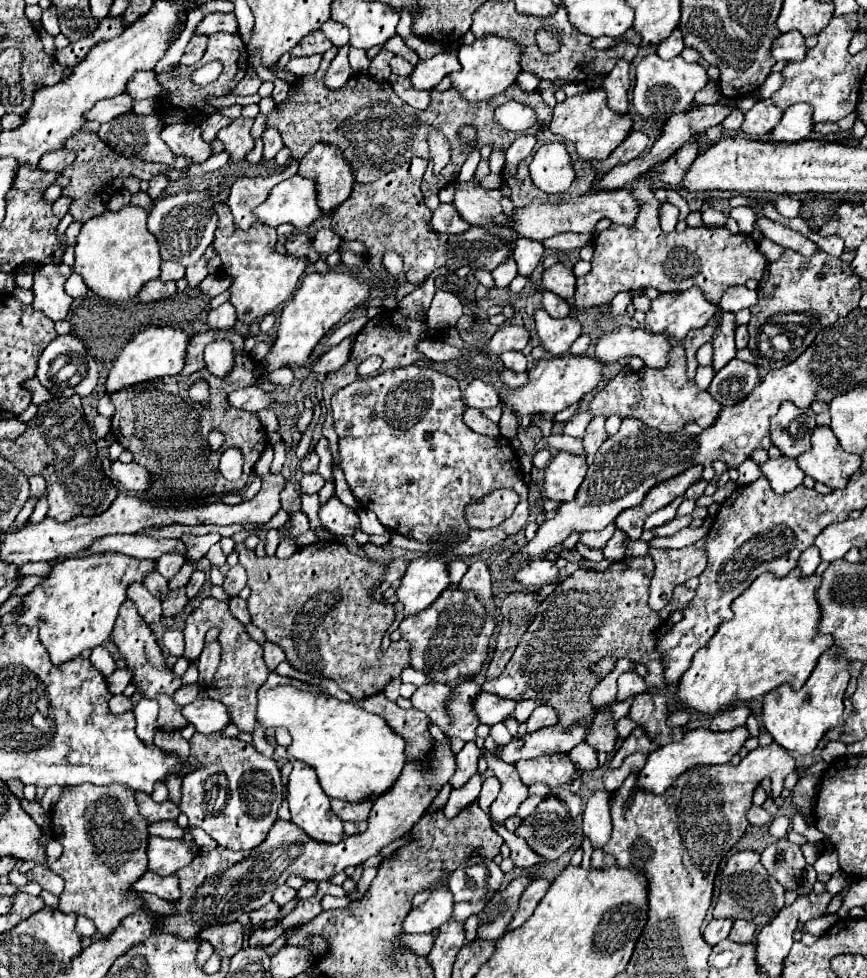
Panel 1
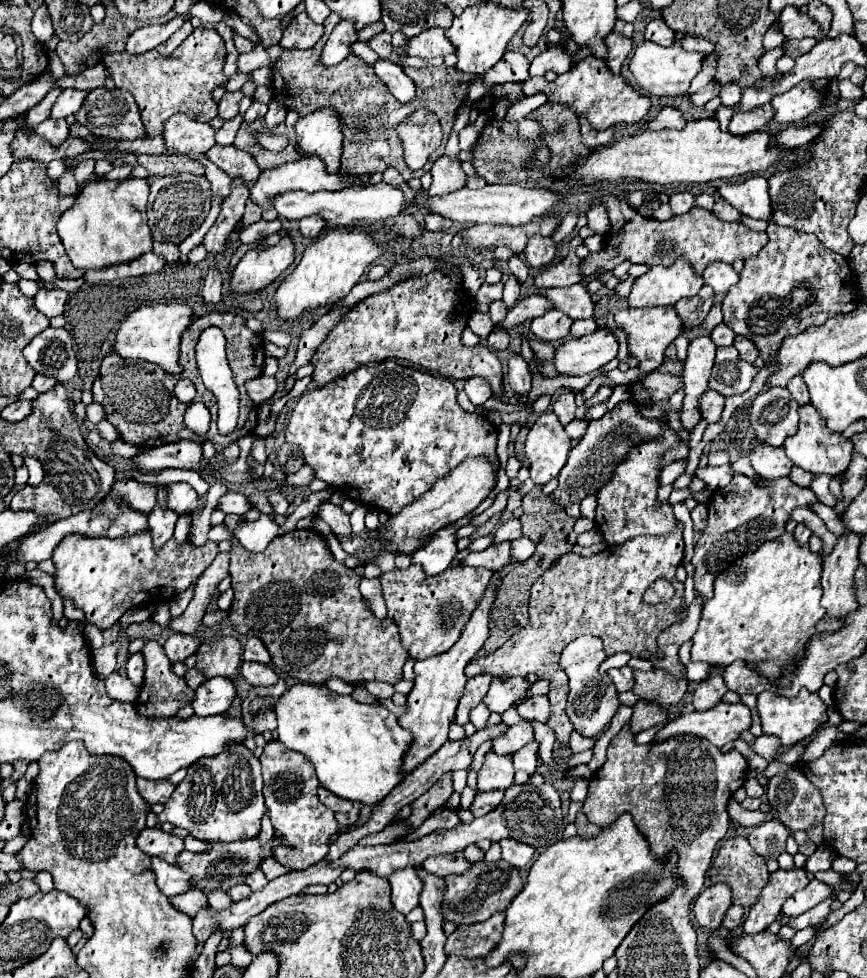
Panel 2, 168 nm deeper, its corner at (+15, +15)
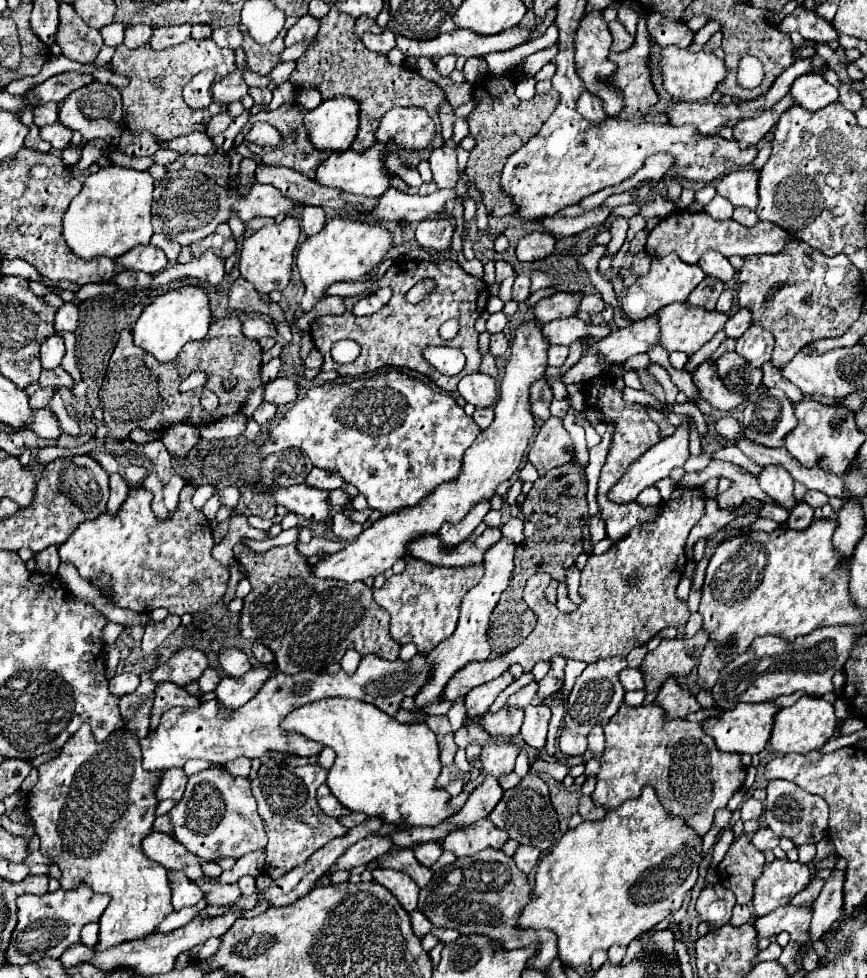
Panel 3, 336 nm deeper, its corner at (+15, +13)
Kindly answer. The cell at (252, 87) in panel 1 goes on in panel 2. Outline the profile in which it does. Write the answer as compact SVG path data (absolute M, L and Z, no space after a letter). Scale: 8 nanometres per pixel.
M258 45L256 49L249 53L240 54L237 62L237 70L239 72L252 72L262 67L268 67L270 57L265 49Z

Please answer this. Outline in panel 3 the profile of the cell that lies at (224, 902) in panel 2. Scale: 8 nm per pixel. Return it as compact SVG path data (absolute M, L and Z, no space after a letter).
M153 832L145 836L143 840L143 854L155 862L159 862L167 870L179 870L185 872L187 878L201 878L203 870L199 864L199 858L195 854L189 854L185 846L181 846L175 838L163 832Z

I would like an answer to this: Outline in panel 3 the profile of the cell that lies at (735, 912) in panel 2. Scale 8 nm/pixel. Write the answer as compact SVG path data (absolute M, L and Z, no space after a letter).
M735 906L733 908L733 918L731 918L731 924L733 926L741 926L741 924L745 924L745 922L749 922L753 918L753 910L751 910L751 906Z

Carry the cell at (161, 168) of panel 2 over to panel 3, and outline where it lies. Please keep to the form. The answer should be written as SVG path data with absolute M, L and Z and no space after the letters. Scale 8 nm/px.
M225 154L217 156L179 156L175 162L167 164L167 172L187 168L195 172L203 172L207 178L215 180L219 186L227 182L229 176L229 158Z

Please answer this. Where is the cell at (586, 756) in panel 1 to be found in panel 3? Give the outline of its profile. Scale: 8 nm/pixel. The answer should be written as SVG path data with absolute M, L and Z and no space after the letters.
M595 726L589 734L589 750L593 752L593 756L599 760L603 754L603 746L605 746L605 736L603 736L603 728Z

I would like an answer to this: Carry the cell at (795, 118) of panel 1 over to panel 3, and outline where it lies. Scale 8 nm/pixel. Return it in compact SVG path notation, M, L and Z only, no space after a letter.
M807 74L807 76L797 78L789 92L797 106L811 110L811 112L837 102L837 96L839 96L837 88L831 86L829 82L825 82L825 78L821 78L817 74Z

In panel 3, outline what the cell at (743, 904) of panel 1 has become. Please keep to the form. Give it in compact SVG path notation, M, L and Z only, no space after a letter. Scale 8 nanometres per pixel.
M743 834L729 846L723 862L717 868L717 876L719 882L737 896L737 904L749 904L753 898L755 878L761 876L763 866L763 852L757 850Z

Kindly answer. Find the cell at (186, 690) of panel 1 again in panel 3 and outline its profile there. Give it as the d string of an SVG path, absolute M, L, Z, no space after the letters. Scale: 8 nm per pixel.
M209 666L209 668L201 674L201 678L199 678L197 682L199 682L199 688L201 688L203 692L213 692L219 680L221 680L219 672L217 672L215 668L211 668L211 666Z

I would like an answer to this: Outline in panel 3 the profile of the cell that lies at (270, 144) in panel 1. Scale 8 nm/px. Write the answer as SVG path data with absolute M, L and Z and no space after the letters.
M249 88L249 96L255 100L255 104L259 106L267 106L271 102L271 92L265 88L265 90L259 90L259 88Z

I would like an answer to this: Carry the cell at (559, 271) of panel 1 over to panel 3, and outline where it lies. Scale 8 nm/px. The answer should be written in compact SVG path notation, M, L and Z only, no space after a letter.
M531 232L523 236L517 244L517 258L523 262L535 262L547 258L555 252L555 238L547 232Z

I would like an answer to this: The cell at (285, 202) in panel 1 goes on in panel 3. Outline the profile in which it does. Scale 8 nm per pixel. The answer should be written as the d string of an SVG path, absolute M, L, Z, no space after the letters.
M377 142L363 154L357 154L353 150L345 150L343 154L331 154L317 166L315 182L327 188L349 192L349 194L361 194L361 196L371 196L371 198L381 196L389 188L389 176L381 170L381 158L379 158L383 146L385 146L383 142Z

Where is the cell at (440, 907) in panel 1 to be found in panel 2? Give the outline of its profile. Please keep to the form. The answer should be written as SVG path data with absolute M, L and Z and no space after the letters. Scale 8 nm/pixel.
M403 868L387 878L391 884L391 902L401 914L409 914L419 904L421 880L415 868Z

